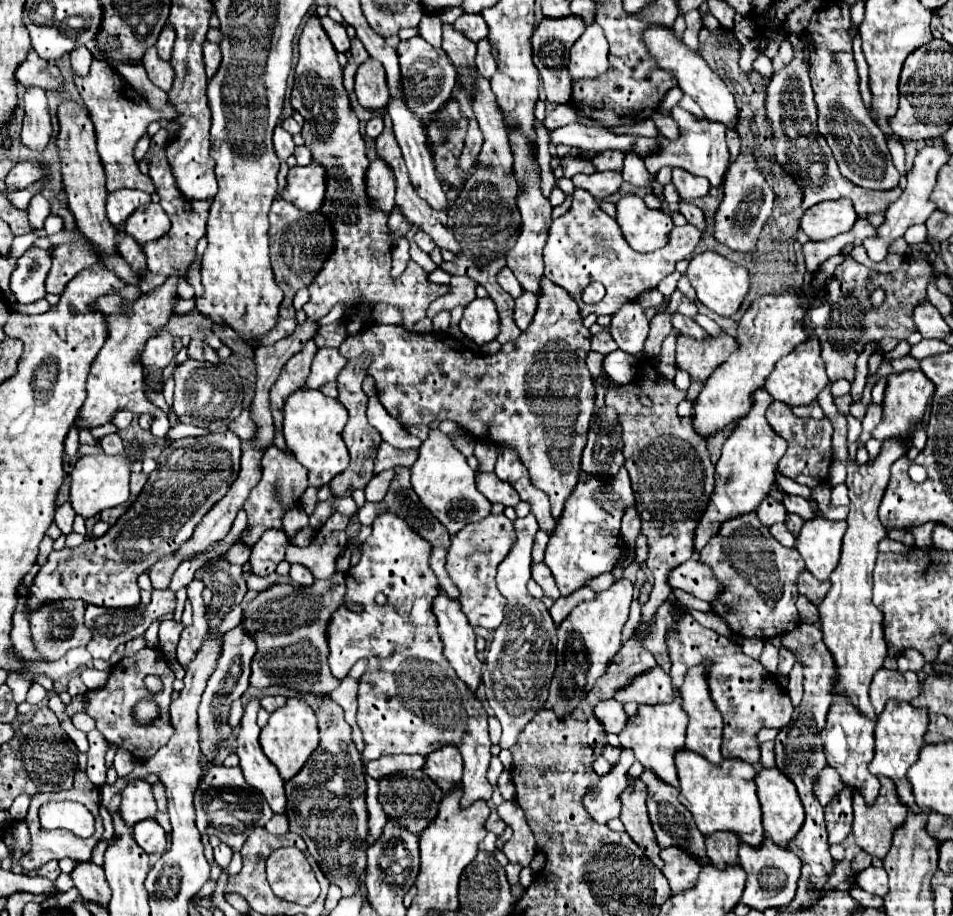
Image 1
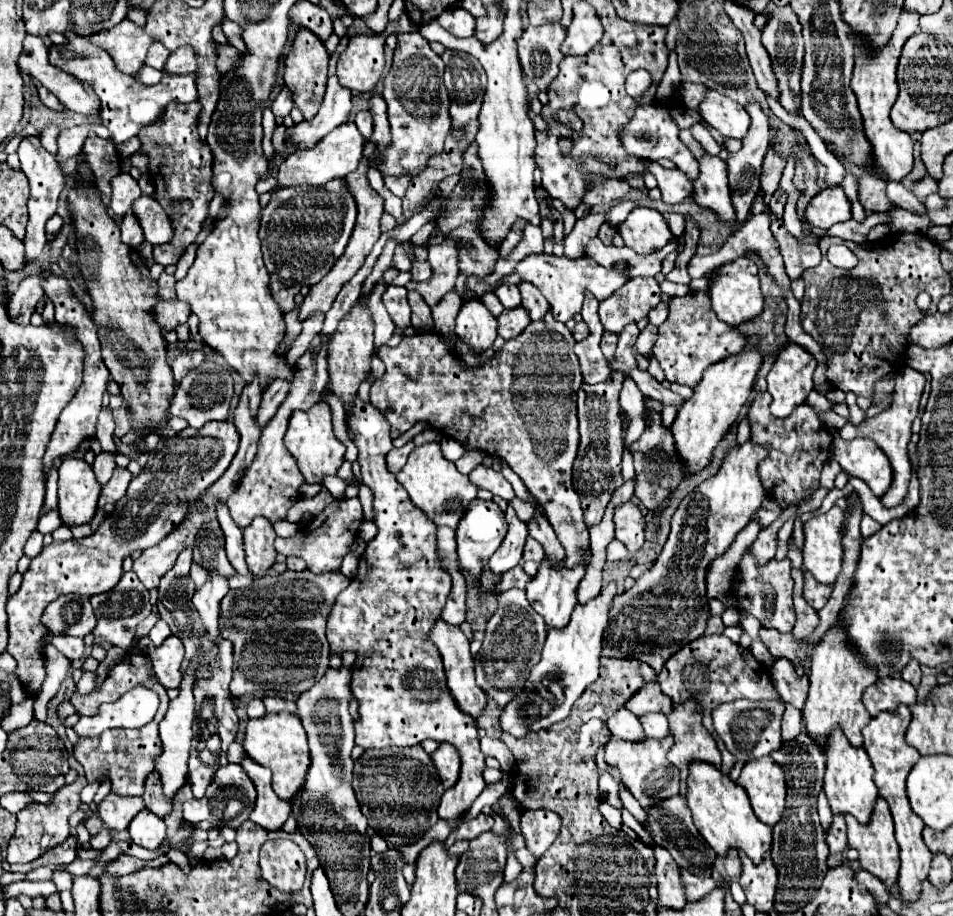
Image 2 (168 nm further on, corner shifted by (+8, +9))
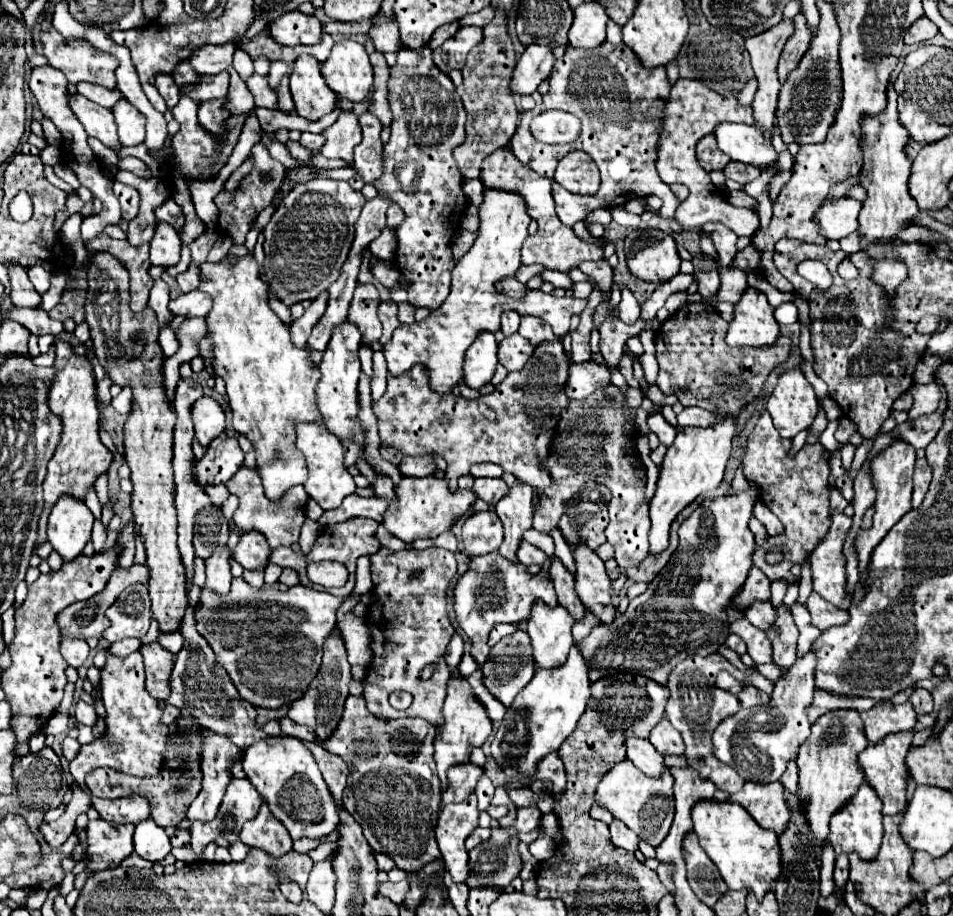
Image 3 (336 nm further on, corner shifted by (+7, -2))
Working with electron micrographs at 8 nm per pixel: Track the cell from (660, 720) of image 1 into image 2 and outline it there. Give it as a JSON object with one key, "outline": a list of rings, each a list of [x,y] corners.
{"outline":[[[670,732],[664,740],[644,738],[642,742],[626,742],[626,740],[618,740],[612,736],[610,742],[606,744],[606,758],[604,760],[620,770],[626,788],[634,794],[634,798],[642,804],[642,808],[650,808],[658,800],[670,798],[680,792],[680,770],[672,762],[668,762],[668,758],[666,758],[670,746],[672,746]]]}

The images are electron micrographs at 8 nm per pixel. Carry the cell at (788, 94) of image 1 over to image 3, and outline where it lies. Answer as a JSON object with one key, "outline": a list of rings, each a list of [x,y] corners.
{"outline":[[[797,15],[795,17],[795,33],[783,47],[783,53],[779,59],[779,81],[785,81],[789,71],[793,71],[797,67],[797,63],[809,49],[809,43],[811,43],[811,31],[807,27],[805,15]]]}

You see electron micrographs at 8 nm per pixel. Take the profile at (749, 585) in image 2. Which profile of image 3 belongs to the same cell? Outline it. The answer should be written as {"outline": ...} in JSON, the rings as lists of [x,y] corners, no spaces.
{"outline":[[[777,609],[777,621],[767,631],[773,649],[773,663],[785,675],[795,663],[795,647],[797,647],[797,627],[793,623],[793,615],[787,609]]]}

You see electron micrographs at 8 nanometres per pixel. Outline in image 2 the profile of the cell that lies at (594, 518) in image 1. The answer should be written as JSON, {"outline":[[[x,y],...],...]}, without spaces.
{"outline":[[[546,558],[540,562],[536,576],[526,586],[526,594],[528,594],[530,606],[546,620],[548,628],[564,628],[570,622],[572,610],[578,602],[576,600],[576,588],[578,588],[578,582],[584,578],[584,574],[586,574],[586,562],[580,562],[572,570],[566,564],[562,564],[562,566],[548,564]]]}

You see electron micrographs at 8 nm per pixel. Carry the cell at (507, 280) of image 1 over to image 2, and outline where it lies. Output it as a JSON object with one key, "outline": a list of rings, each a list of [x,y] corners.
{"outline":[[[500,282],[496,288],[496,296],[504,304],[504,308],[514,308],[520,304],[520,290],[510,282]]]}

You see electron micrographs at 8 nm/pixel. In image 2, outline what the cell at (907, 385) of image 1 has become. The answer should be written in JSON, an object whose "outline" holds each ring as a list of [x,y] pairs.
{"outline":[[[906,366],[906,368],[898,370],[898,374],[896,374],[896,390],[894,390],[890,408],[878,412],[872,418],[866,418],[858,426],[854,426],[850,422],[850,418],[848,418],[846,426],[840,430],[840,436],[844,440],[852,440],[854,436],[874,440],[884,450],[884,454],[888,456],[888,460],[890,460],[890,464],[894,468],[894,482],[892,482],[890,490],[882,496],[882,504],[886,508],[902,504],[906,494],[908,494],[908,482],[910,482],[910,476],[912,476],[912,466],[910,466],[910,460],[908,460],[908,442],[910,442],[910,436],[912,436],[910,426],[912,426],[912,422],[914,422],[914,418],[918,414],[918,404],[920,404],[922,390],[924,390],[924,374],[920,374],[920,372],[916,372],[916,370]]]}

